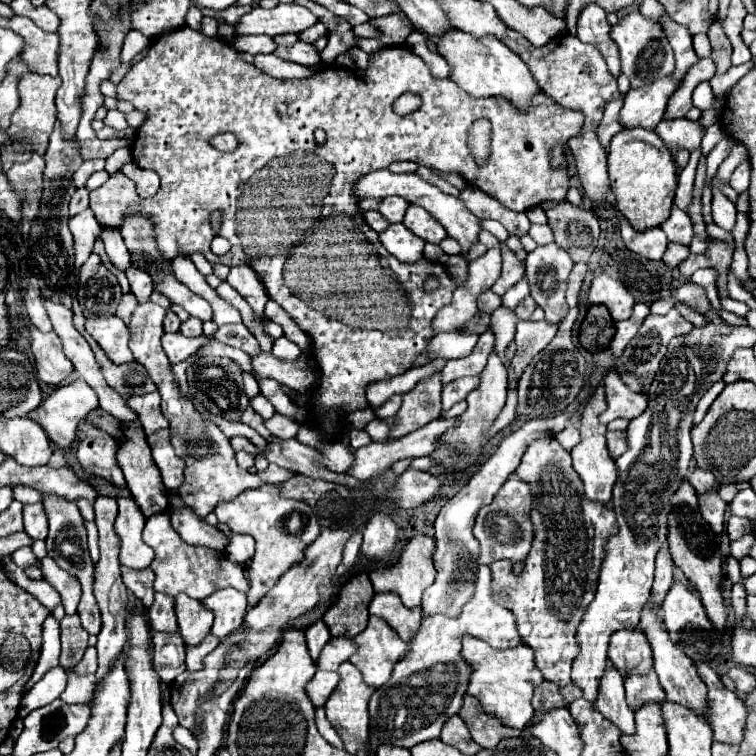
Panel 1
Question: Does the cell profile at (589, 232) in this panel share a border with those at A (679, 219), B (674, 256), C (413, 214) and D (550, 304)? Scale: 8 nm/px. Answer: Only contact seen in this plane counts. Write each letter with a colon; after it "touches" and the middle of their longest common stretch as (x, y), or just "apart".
A: apart
B: apart
C: apart
D: touches (565, 251)

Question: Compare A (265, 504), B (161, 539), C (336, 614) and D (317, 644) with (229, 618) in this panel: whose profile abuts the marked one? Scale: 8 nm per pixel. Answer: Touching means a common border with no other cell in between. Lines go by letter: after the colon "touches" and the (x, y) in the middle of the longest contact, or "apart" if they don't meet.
A: touches (247, 600)
B: touches (223, 588)
C: apart
D: apart

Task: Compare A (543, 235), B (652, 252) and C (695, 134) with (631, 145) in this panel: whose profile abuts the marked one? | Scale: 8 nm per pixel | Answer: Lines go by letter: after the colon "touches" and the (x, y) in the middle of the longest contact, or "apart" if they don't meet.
A: apart
B: touches (638, 229)
C: touches (663, 141)

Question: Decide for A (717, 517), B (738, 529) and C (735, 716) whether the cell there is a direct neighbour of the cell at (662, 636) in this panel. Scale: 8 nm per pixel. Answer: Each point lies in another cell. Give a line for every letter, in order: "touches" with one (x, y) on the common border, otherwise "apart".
A: apart
B: apart
C: touches (705, 685)

